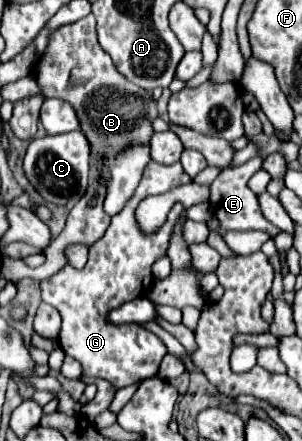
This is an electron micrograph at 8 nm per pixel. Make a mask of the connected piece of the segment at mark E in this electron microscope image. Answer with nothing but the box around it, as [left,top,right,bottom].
[209,156,277,236]

